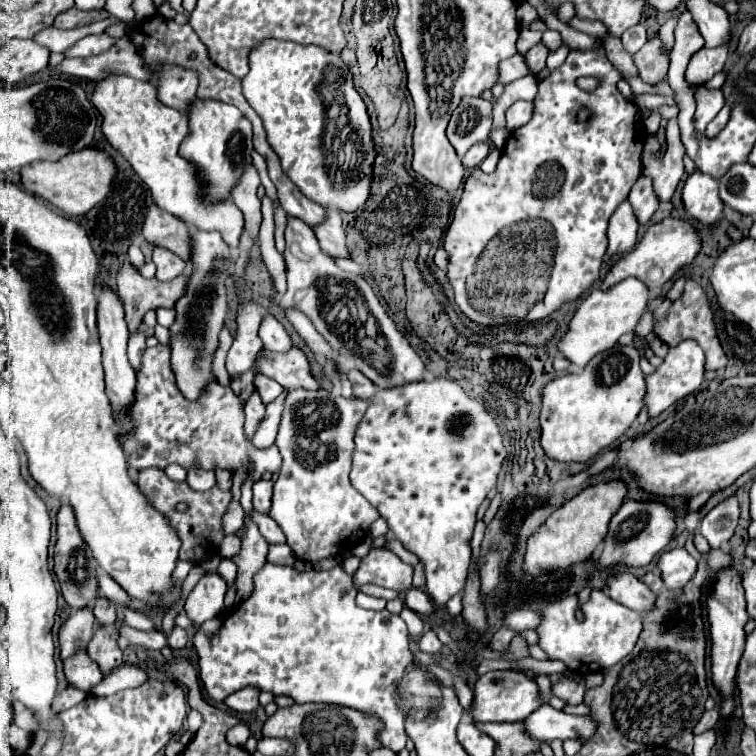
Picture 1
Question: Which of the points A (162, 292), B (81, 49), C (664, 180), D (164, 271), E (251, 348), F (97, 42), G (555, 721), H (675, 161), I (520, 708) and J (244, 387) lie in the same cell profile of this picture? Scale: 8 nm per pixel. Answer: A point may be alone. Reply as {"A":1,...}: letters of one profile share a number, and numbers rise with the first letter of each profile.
{"A":1,"B":2,"C":3,"D":4,"E":5,"F":2,"G":6,"H":3,"I":7,"J":8}

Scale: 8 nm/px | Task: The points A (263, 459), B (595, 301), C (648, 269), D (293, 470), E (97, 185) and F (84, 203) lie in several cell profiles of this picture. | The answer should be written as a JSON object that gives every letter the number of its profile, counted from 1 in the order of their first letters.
{"A":1,"B":2,"C":3,"D":4,"E":5,"F":5}

